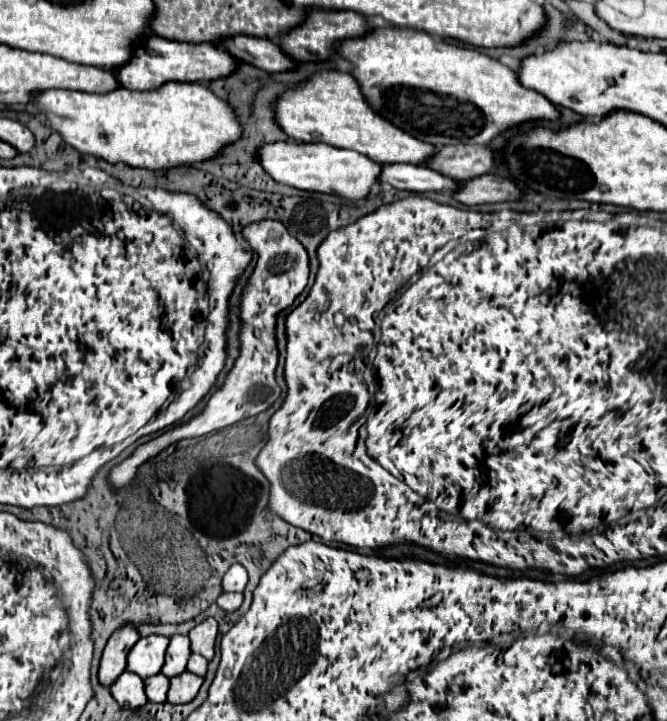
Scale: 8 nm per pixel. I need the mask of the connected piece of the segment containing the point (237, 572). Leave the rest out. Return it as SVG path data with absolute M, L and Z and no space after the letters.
M233 564L223 576L223 592L243 592L247 586L247 570L241 564Z

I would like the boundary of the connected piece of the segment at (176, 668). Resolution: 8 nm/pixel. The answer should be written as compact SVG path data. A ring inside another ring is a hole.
M173 636L171 644L167 648L167 658L165 658L165 664L161 668L161 674L165 674L167 678L173 678L179 672L185 672L189 656L191 656L189 638L187 636Z

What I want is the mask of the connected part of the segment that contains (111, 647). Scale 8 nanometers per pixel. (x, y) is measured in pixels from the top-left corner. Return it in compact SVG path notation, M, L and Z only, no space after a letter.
M127 624L121 630L113 632L113 636L109 638L103 656L101 656L101 664L99 664L99 684L101 686L111 686L125 670L125 660L129 650L133 648L133 644L139 640L139 634L135 630L135 626Z

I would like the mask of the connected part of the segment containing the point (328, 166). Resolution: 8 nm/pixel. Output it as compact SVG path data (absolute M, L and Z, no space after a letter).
M279 140L273 144L265 144L265 148L257 152L257 162L279 184L287 184L299 190L335 194L347 200L365 198L381 172L381 164L375 164L367 156L361 156L353 150L331 148L325 142L317 142L317 144L299 142L297 144L293 140L285 140L285 142Z

